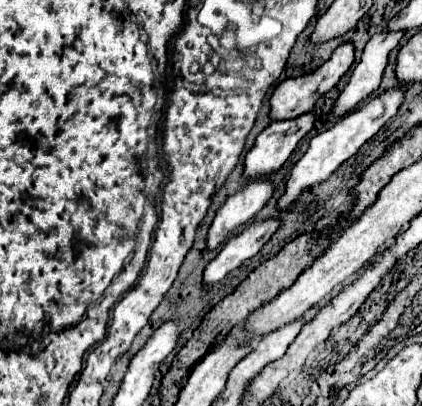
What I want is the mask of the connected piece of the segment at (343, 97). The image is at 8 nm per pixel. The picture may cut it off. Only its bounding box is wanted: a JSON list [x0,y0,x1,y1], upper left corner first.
[331,32,405,120]

